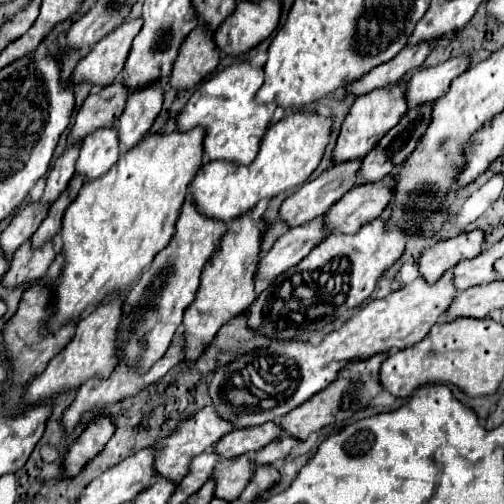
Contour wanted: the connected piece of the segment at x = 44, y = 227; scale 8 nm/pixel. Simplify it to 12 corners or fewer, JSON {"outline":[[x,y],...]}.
{"outline":[[72,176],[68,188],[50,206],[32,236],[32,246],[52,240],[62,228],[62,216],[84,184]]}

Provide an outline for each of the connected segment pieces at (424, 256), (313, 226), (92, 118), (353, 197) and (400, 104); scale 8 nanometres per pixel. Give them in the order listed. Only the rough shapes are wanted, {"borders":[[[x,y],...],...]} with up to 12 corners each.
{"borders":[[[472,230],[424,248],[418,272],[436,282],[460,260],[482,252],[482,234]],[[324,216],[290,228],[260,258],[256,278],[276,278],[328,236]],[[120,78],[94,88],[76,114],[68,144],[114,126],[132,90]],[[394,178],[354,186],[328,210],[332,234],[382,216]],[[408,78],[356,98],[332,164],[364,158],[406,114]]]}

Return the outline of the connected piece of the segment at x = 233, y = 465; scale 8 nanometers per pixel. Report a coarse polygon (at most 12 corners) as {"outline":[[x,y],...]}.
{"outline":[[250,454],[220,460],[214,496],[236,500],[252,478]]}

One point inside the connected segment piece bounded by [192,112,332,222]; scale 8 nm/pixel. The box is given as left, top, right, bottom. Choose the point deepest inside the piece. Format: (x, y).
(291, 150)

